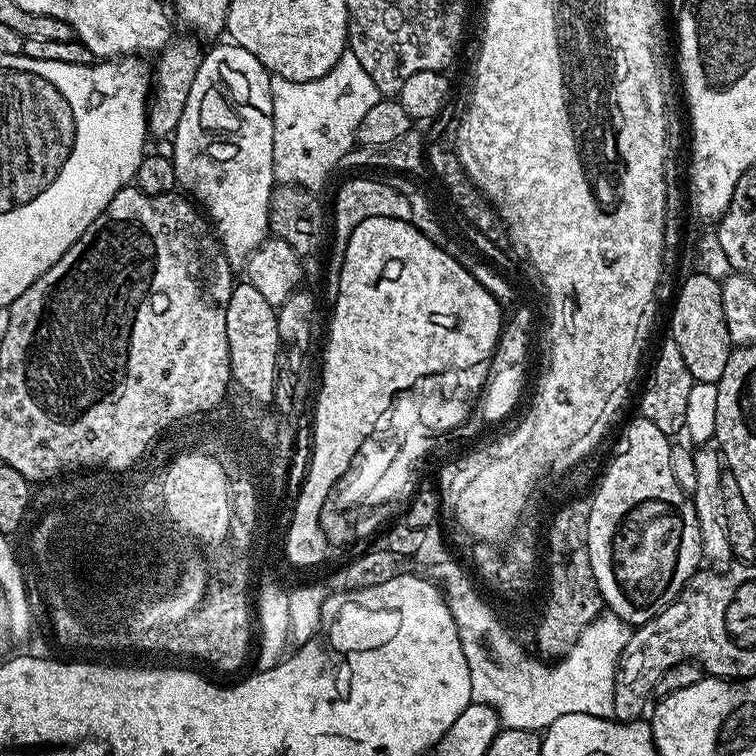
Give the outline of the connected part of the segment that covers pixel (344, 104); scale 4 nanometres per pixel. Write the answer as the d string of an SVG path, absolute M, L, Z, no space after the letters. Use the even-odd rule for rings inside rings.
M345 50L340 55L340 61L326 75L317 80L299 84L293 80L273 79L272 94L274 97L274 119L276 121L276 178L281 185L296 185L299 188L306 188L307 186L314 186L312 184L322 183L324 176L330 175L343 162L344 155L351 150L352 144L355 145L357 143L356 131L362 122L362 118L366 118L366 110L370 110L370 106L374 106L382 99L380 92L375 88L374 82L371 81L370 76L363 70L361 63L358 62L358 58L349 50Z

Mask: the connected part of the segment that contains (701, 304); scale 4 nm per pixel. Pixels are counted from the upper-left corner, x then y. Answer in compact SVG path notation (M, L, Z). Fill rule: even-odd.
M693 271L691 275L685 278L676 296L676 305L672 308L670 339L676 343L678 350L682 350L682 359L686 361L686 370L690 370L693 381L716 385L722 378L722 370L726 370L726 362L734 347L724 321L722 284L698 271Z

